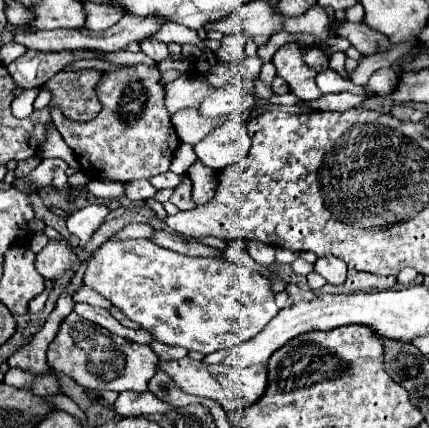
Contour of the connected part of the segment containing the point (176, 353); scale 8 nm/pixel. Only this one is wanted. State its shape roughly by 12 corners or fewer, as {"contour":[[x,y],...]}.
{"contour":[[159,341],[151,343],[151,349],[159,359],[183,359],[187,349],[169,347]]}

